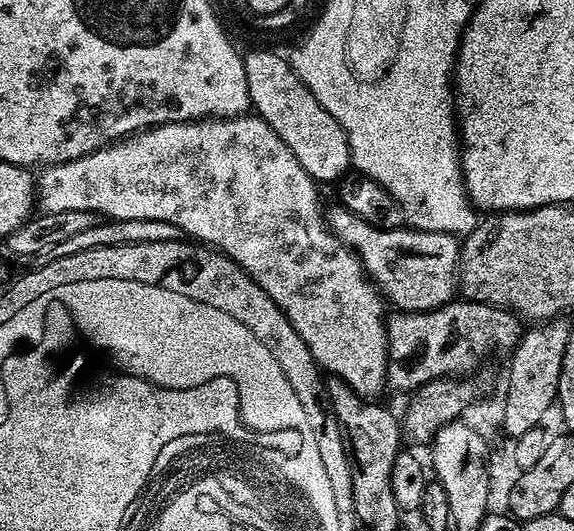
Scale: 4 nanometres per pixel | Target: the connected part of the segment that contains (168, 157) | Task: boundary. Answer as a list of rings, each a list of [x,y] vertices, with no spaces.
[[[250,112],[241,115],[240,118],[198,118],[196,122],[168,122],[162,126],[150,126],[136,134],[128,135],[120,140],[110,141],[108,146],[101,150],[91,152],[79,160],[71,160],[63,164],[46,166],[40,171],[35,182],[35,198],[40,209],[46,214],[51,212],[91,212],[102,219],[118,218],[119,220],[167,220],[167,224],[175,224],[175,228],[181,230],[182,235],[196,240],[214,250],[221,251],[231,261],[237,262],[271,300],[285,313],[291,328],[299,332],[303,344],[311,352],[311,356],[317,362],[318,367],[326,375],[335,377],[341,382],[348,384],[350,388],[363,399],[373,400],[377,393],[386,389],[387,383],[385,373],[389,363],[389,337],[385,331],[387,325],[387,313],[385,314],[386,299],[375,283],[366,274],[363,264],[357,258],[357,253],[349,246],[344,246],[338,238],[331,233],[329,225],[325,223],[325,210],[321,206],[321,198],[317,195],[318,183],[313,177],[295,160],[295,152],[275,136],[275,132],[256,113]]]

